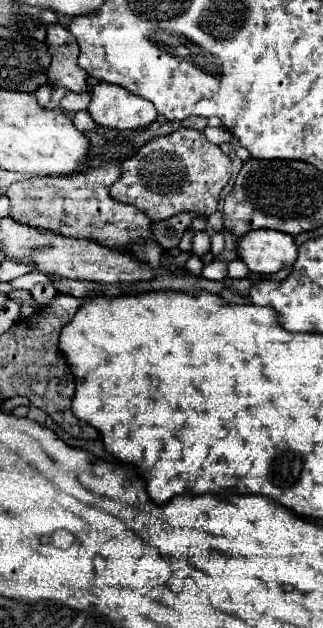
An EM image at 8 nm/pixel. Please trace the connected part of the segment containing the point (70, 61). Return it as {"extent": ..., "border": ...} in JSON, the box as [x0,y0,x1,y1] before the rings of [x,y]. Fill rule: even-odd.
{"extent":[47,23,87,93],"border":[[[59,23],[51,25],[47,29],[47,45],[51,47],[51,83],[57,87],[63,87],[67,91],[85,93],[87,91],[87,73],[77,65],[79,45],[75,43],[75,37],[71,31]]]}

